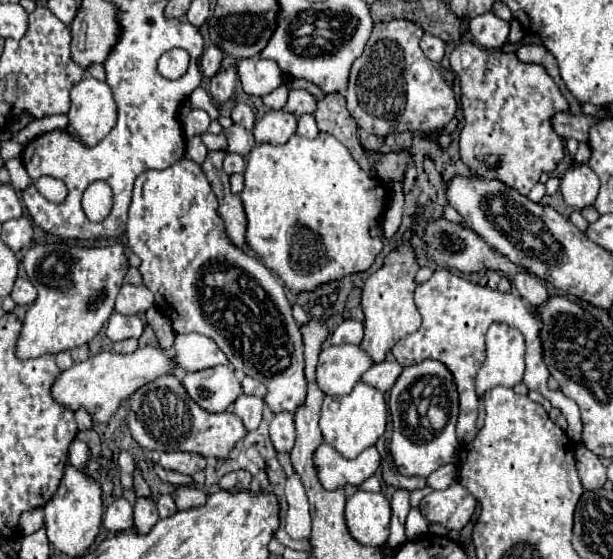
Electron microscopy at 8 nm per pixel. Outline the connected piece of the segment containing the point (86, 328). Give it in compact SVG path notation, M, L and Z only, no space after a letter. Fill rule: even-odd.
M59 240L51 244L33 244L23 256L23 268L39 292L35 304L29 306L25 314L23 330L17 340L17 356L25 360L25 358L39 358L43 354L59 354L63 350L71 350L93 340L113 312L115 296L121 290L123 278L129 270L129 258L121 242L115 242L105 248L83 248L83 246L69 246L67 242Z

